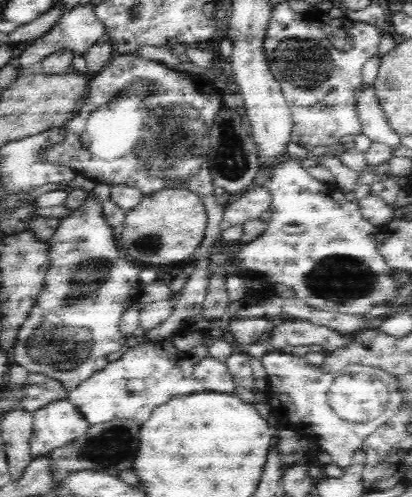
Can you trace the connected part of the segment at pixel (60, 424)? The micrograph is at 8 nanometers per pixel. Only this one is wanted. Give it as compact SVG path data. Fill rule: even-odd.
M68 398L47 403L33 411L32 456L44 456L48 451L64 447L73 439L86 435L90 426Z

